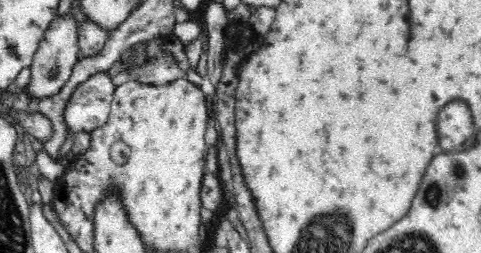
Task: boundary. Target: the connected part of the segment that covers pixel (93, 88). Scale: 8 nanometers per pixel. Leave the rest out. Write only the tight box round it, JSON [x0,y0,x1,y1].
[64,71,115,134]

